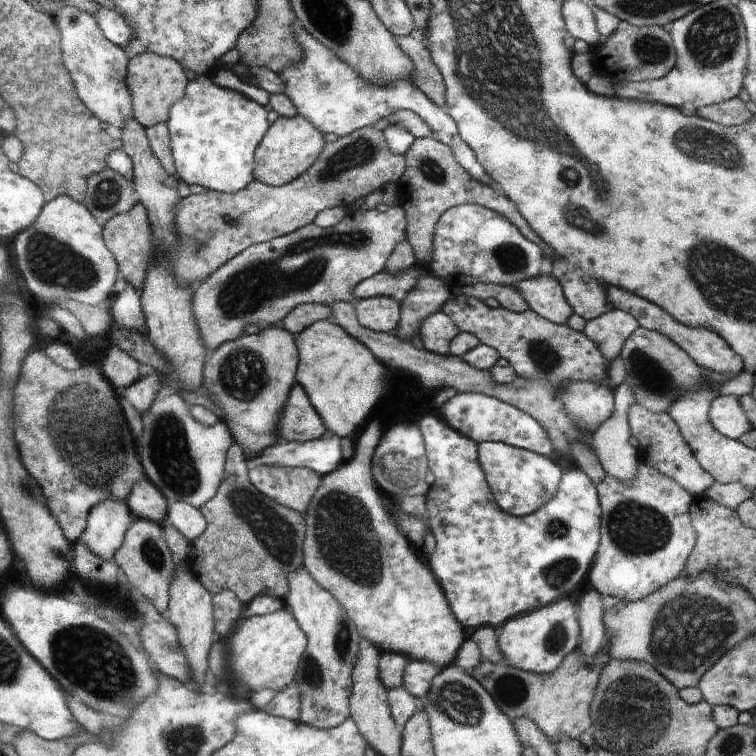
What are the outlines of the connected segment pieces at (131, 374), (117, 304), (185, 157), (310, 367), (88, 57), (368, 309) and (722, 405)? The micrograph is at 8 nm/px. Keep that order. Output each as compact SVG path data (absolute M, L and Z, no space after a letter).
M118 347L110 348L105 354L103 369L108 378L118 390L126 390L130 384L136 382L140 373L138 372L139 362L132 358L127 352Z
M120 278L124 290L116 295L112 306L111 317L114 327L124 327L130 330L144 331L145 318L141 307L141 292L137 291L125 278Z
M208 74L198 75L187 86L184 98L172 106L166 122L171 140L174 175L188 185L199 184L210 191L233 193L244 189L255 178L254 153L270 130L266 116L268 112L264 104L238 91L221 87Z
M330 320L308 326L296 335L296 344L299 348L296 382L310 395L312 406L324 418L328 432L340 439L352 436L358 426L364 426L378 400L390 392L388 370L363 342Z
M65 6L54 15L54 24L59 28L65 66L79 97L96 118L122 130L129 121L135 120L132 95L125 79L130 56L104 36L94 15L79 8Z
M375 296L354 302L358 322L379 333L395 334L399 330L401 306L395 299Z
M720 394L708 409L711 423L716 430L731 439L738 439L755 428L738 401L739 398L736 395Z

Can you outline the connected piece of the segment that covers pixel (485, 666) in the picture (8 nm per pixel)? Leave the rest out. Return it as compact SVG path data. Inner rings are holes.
M604 649L598 654L598 661L585 665L581 654L576 650L568 654L558 670L547 675L537 675L525 670L518 670L506 662L491 663L482 660L470 674L484 686L497 706L512 720L526 717L532 719L540 730L554 743L564 735L570 738L582 736L591 726L590 706L600 682L601 668L604 666L599 658Z

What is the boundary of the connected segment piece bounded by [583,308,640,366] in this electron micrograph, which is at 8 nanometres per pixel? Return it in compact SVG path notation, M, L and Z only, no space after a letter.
M613 308L610 312L590 319L583 333L599 346L610 362L620 354L625 340L640 327L640 323L622 309Z

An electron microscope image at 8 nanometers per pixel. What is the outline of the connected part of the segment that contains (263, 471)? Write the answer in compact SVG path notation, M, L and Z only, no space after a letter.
M254 467L248 470L256 488L276 502L305 513L322 484L322 476L306 467Z

